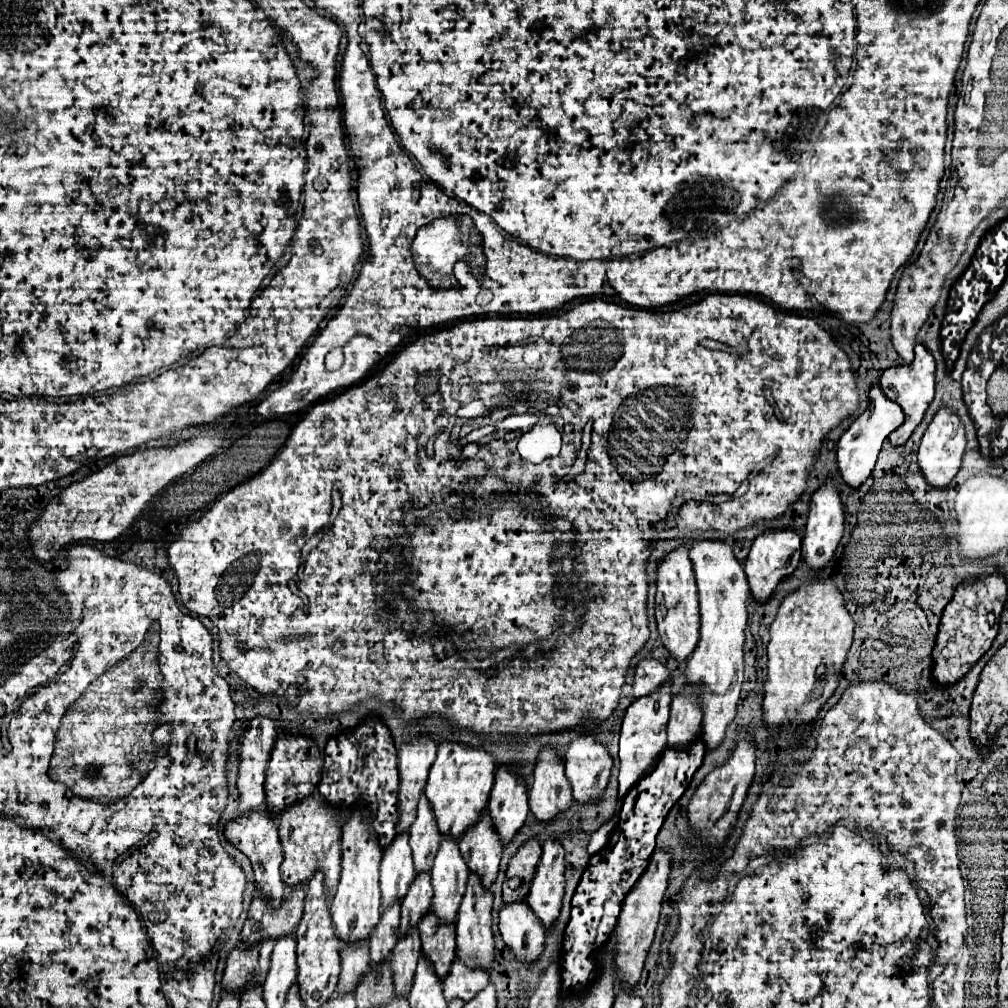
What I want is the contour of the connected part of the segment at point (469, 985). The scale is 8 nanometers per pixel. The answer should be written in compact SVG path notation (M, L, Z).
M456 958L450 966L448 976L444 978L444 998L450 1002L452 998L462 998L468 1002L474 998L486 984L488 984L488 972L484 968L468 968L460 958Z

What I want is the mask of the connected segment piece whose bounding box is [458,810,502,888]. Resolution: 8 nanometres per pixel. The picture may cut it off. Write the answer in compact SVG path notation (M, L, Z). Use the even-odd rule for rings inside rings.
M484 810L480 820L460 836L458 846L470 872L482 876L482 884L490 888L498 874L502 842L496 838L496 830L492 830L492 818L488 818L488 810Z

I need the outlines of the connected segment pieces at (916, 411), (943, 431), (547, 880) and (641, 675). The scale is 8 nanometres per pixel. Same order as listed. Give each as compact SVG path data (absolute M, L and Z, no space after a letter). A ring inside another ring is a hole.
M924 344L914 346L914 360L910 364L896 364L896 366L890 366L888 370L882 372L882 376L880 376L882 392L890 400L898 402L904 410L904 424L888 436L888 440L892 444L904 444L910 438L910 434L914 432L914 428L920 424L926 408L934 400L934 378L936 378L936 362Z
M946 406L940 408L934 414L932 422L928 424L928 428L922 436L920 450L918 450L918 464L920 464L920 470L926 478L926 482L932 484L932 486L938 486L938 488L946 488L950 484L950 480L954 478L954 474L958 472L958 468L960 468L964 448L966 448L964 424L960 422L958 414L952 408L946 408Z
M546 838L540 864L536 868L528 904L546 928L558 918L564 896L564 846L556 838Z
M644 658L638 662L638 666L634 668L634 696L646 696L652 694L662 682L666 682L666 678L670 678L670 672L666 670L666 666L654 658Z

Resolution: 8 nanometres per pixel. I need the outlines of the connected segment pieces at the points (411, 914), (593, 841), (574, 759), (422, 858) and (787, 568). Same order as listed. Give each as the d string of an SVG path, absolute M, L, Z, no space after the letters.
M418 874L408 888L408 894L402 898L402 924L400 932L406 934L412 926L420 922L420 918L428 912L432 904L432 882L430 874Z
M618 816L616 818L612 818L610 822L606 822L600 830L596 830L594 834L592 834L592 838L590 838L590 844L588 844L588 852L590 854L596 854L604 844L606 844L606 840L608 840L608 834L610 834L610 830L616 826L616 820L618 820Z
M578 734L566 750L566 776L572 784L572 796L578 802L600 798L612 772L608 748L596 734Z
M422 794L418 802L418 816L410 826L410 848L416 872L430 872L438 844L440 844L440 830L436 824L436 816L432 812L426 794Z
M794 528L766 530L760 536L756 536L756 540L752 542L750 554L746 558L746 564L744 564L744 572L750 582L750 592L756 598L756 602L766 602L772 596L772 592L776 590L776 584L784 576L796 570L800 556L802 556L802 542L800 542L800 534Z

